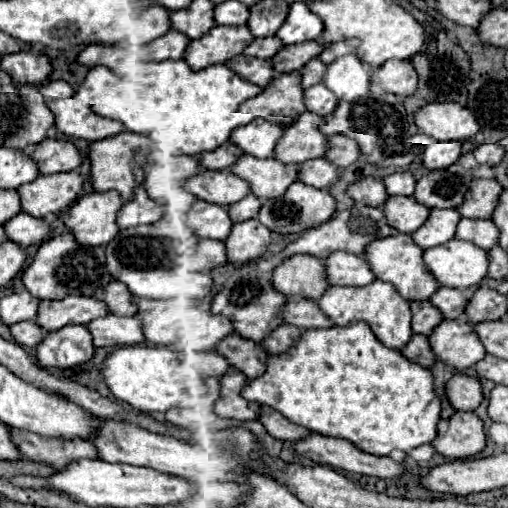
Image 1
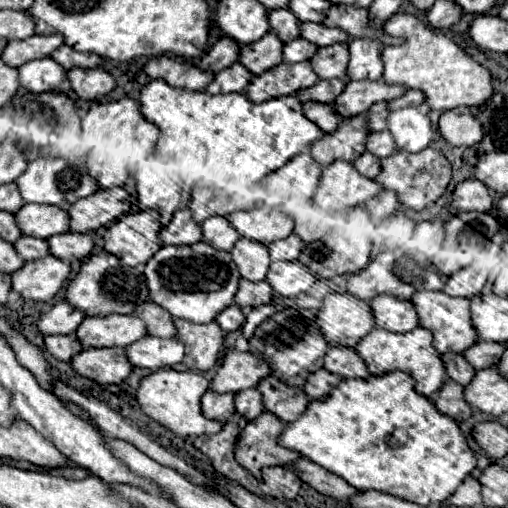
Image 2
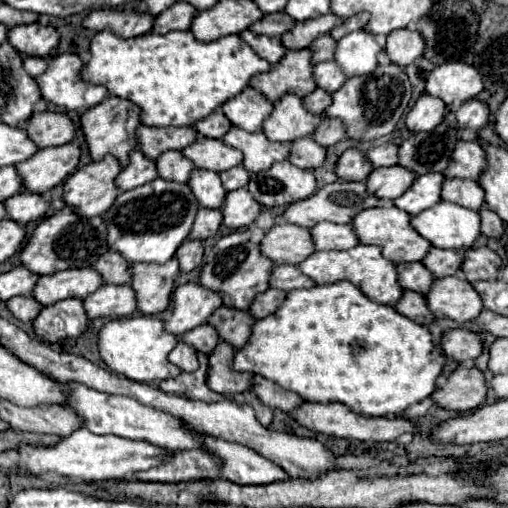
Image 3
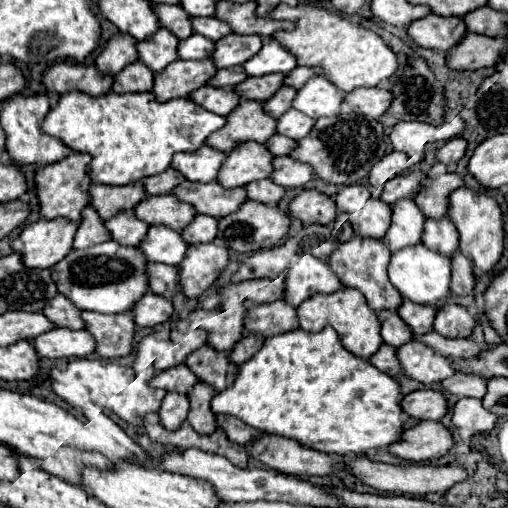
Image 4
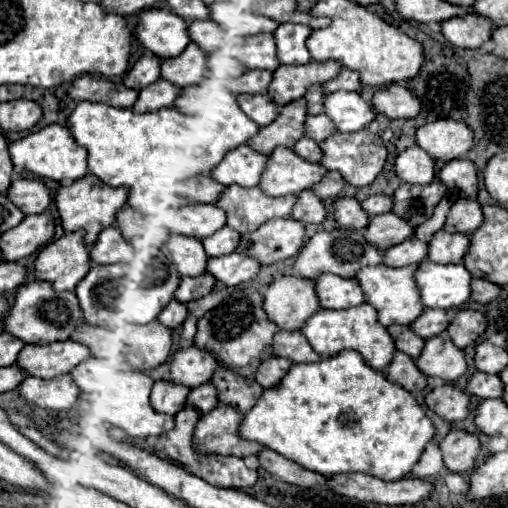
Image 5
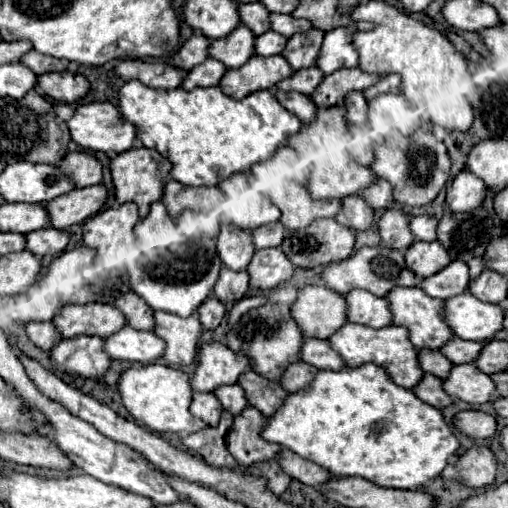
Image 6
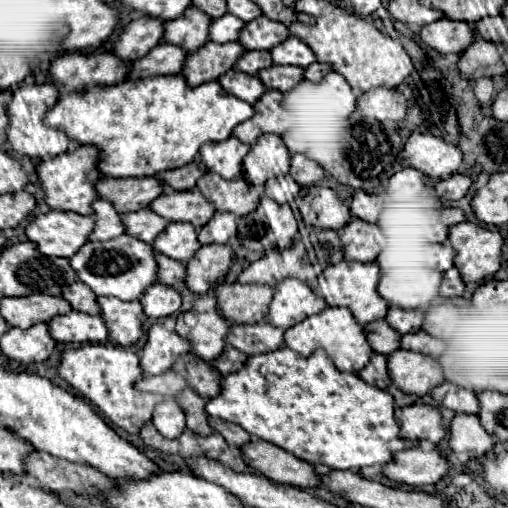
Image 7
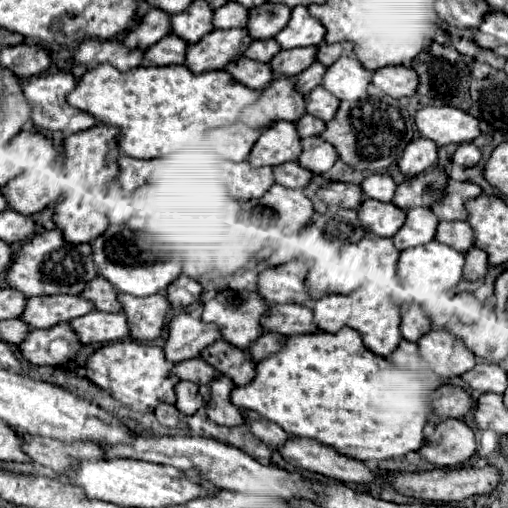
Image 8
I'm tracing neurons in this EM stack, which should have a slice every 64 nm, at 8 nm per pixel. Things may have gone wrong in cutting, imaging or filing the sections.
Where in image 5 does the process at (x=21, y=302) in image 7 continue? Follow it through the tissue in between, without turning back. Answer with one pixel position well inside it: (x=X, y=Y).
(x=44, y=362)

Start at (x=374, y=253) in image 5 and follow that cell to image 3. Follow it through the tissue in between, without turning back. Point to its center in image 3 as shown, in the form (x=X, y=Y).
(x=338, y=202)

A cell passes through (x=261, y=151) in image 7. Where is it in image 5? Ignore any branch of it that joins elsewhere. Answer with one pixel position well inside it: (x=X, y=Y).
(x=285, y=174)

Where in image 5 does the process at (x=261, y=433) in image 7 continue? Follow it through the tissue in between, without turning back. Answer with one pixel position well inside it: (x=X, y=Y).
(x=338, y=416)

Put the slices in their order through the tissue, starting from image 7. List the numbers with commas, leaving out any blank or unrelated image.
7, 4, 8, 1, 3, 6, 2, 5

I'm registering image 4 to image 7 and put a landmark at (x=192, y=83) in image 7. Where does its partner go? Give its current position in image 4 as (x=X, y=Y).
(x=156, y=100)

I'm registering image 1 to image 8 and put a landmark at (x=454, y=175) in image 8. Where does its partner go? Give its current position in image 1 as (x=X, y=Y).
(x=472, y=172)

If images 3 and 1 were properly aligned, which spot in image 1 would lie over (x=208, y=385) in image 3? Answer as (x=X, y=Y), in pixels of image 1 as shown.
(x=219, y=411)

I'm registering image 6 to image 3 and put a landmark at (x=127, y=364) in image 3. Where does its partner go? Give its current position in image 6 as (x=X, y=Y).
(x=142, y=411)

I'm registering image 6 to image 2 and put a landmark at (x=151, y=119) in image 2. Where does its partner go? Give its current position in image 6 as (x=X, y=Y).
(x=137, y=117)

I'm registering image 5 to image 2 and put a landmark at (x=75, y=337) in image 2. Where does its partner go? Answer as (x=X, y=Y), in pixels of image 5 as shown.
(x=10, y=367)

